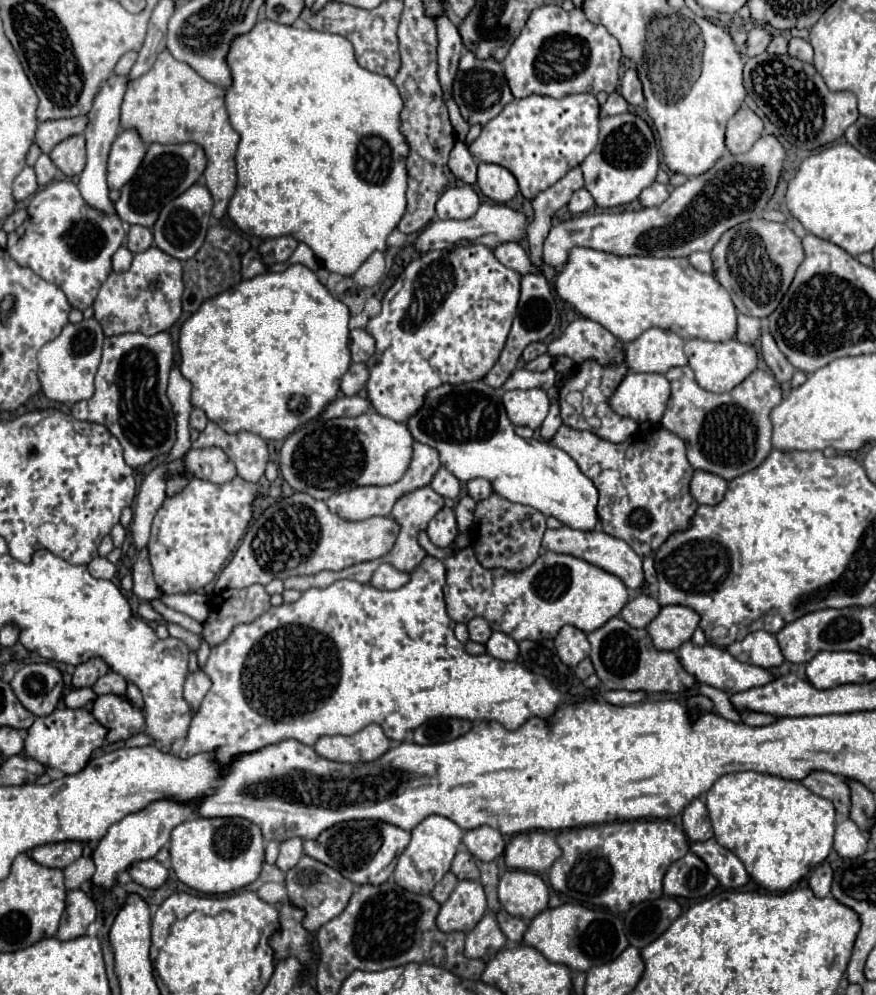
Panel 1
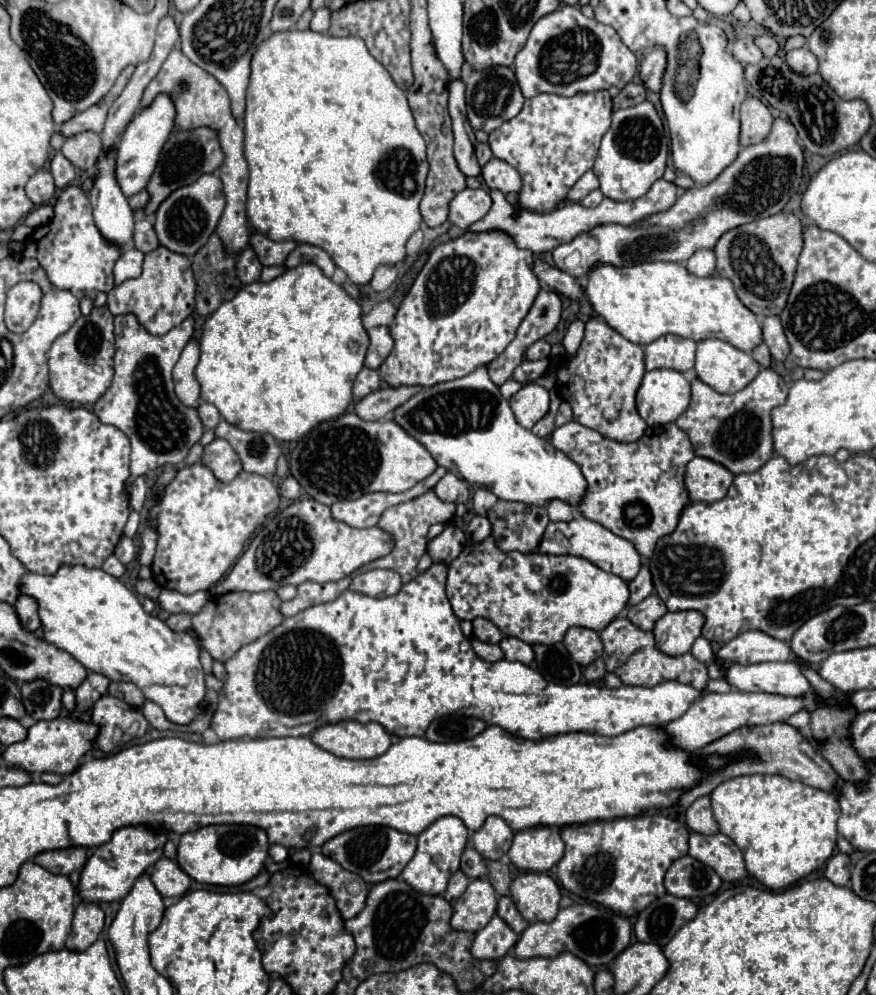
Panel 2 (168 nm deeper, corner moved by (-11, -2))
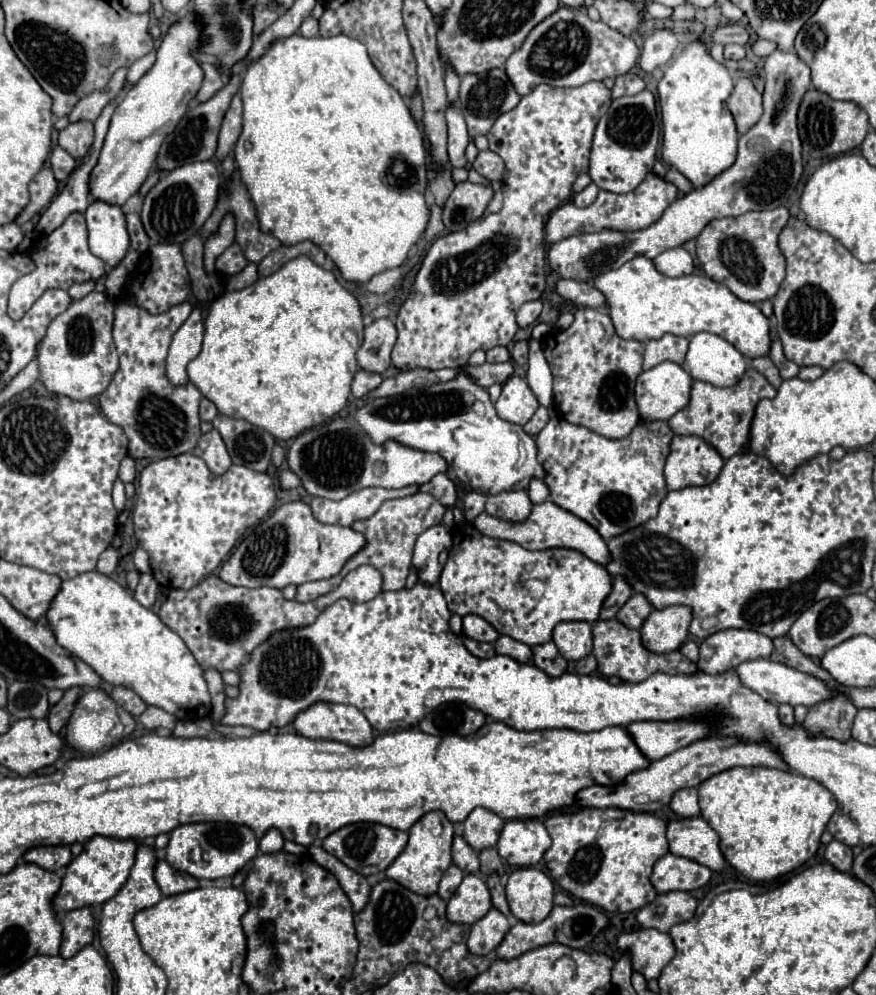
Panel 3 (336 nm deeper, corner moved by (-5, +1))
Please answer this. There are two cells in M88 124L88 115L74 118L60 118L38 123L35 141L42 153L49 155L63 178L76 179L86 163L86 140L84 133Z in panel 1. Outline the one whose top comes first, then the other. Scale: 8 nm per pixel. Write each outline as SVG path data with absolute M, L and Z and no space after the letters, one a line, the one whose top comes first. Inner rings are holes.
M88 115L74 118L60 118L38 123L35 141L42 153L50 154L59 142L71 136L84 135L88 124Z
M84 135L71 136L59 142L48 154L63 178L76 179L86 163Z

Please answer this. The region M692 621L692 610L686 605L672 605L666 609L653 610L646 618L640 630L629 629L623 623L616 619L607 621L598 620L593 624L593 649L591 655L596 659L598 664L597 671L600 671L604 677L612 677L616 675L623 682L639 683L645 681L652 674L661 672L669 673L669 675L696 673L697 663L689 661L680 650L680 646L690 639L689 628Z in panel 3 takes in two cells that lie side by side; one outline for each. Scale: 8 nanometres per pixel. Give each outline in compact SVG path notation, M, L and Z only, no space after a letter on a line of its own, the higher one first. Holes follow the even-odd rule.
M686 605L653 610L640 627L641 643L652 653L680 650L680 646L690 639L691 621L692 610Z
M616 619L607 621L598 620L592 627L593 649L591 655L598 664L597 671L600 671L604 677L616 675L623 682L639 683L645 681L652 674L661 672L669 675L696 673L697 663L689 661L681 651L671 651L671 653L652 653L648 651L641 643L639 630L629 629L623 623Z

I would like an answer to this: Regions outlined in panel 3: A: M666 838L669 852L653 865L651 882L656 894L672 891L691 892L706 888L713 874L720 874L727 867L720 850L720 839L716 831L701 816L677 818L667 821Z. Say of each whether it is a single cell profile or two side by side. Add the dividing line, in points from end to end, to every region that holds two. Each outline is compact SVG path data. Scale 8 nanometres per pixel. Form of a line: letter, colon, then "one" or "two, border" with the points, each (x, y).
A: two, border (668, 852), (696, 860), (704, 864), (713, 873)

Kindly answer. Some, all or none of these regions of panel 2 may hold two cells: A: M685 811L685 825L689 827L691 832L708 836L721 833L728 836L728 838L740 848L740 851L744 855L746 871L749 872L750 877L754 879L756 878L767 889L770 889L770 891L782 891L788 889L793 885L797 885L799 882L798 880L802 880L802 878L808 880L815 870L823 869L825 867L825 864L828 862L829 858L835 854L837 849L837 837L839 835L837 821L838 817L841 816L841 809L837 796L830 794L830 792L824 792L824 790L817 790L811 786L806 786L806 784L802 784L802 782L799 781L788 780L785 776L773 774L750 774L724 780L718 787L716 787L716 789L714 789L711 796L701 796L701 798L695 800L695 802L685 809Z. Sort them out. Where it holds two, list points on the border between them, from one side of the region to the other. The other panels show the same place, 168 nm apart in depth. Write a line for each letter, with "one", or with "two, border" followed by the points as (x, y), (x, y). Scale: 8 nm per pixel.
A: two, border (710, 796), (712, 815), (720, 832)

